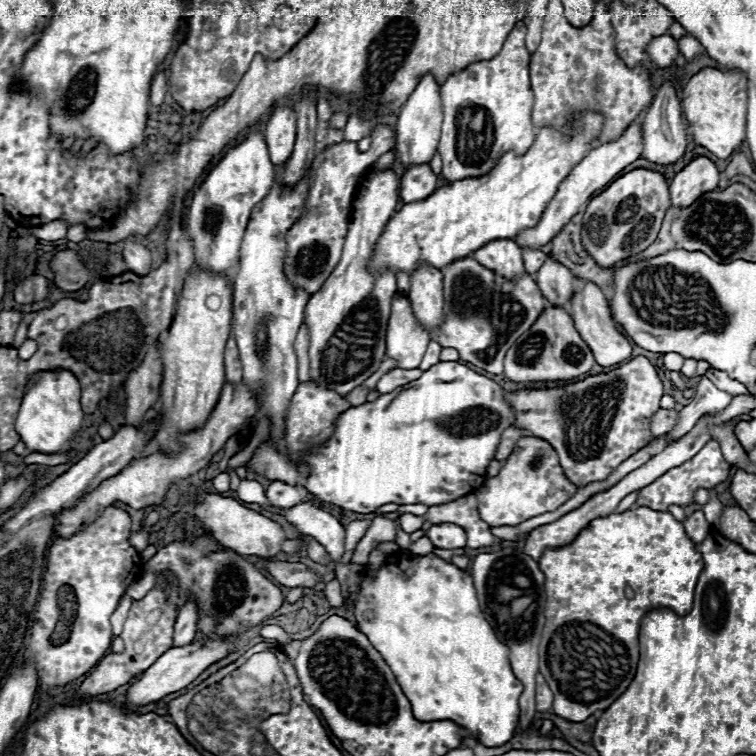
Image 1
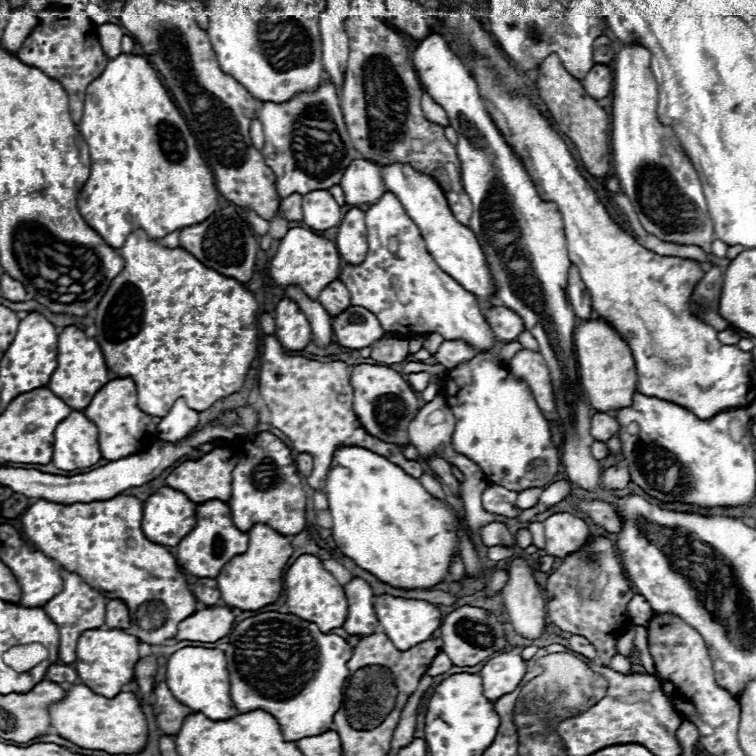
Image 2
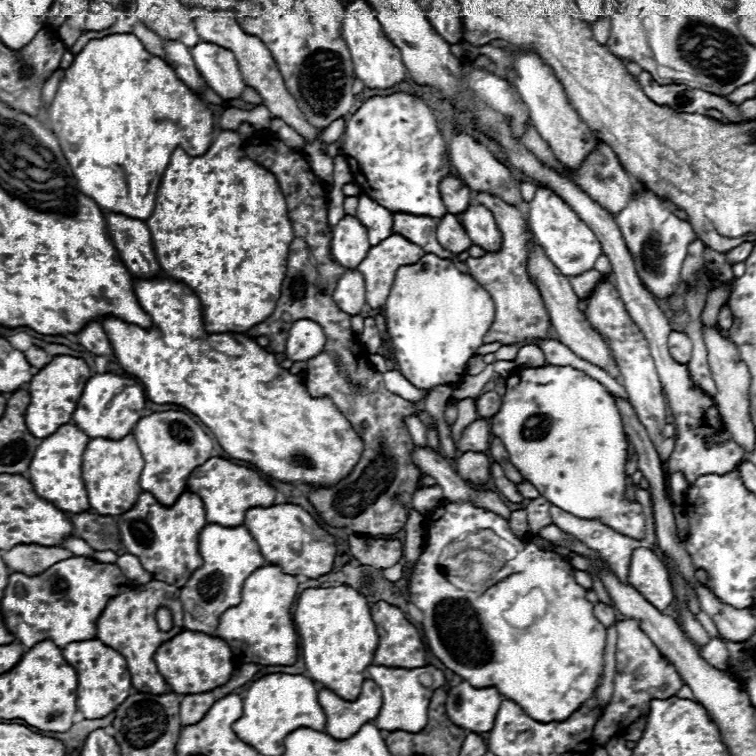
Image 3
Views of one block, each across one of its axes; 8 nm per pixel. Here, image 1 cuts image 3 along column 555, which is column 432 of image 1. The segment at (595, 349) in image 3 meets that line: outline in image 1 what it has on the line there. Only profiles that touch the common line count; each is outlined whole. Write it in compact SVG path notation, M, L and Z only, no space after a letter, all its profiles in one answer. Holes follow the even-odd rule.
M418 264L410 274L408 298L420 324L426 326L430 332L436 332L442 320L442 306L444 306L440 270L428 264Z

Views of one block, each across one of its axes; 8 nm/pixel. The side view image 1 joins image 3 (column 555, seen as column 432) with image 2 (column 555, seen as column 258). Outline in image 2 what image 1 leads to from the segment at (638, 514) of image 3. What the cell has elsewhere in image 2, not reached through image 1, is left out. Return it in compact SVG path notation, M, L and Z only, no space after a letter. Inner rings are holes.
M476 354L468 364L448 370L444 398L456 418L454 450L474 460L488 482L516 492L552 484L560 466L560 452L552 444L548 420L526 384L510 378L508 368L498 366L492 354Z

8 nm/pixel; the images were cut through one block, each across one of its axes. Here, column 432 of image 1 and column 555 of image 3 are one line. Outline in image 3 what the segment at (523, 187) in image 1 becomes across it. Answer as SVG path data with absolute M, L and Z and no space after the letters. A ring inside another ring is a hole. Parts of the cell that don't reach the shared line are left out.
M540 186L528 204L528 218L526 218L528 230L534 234L534 240L542 246L550 262L564 274L564 276L576 276L584 270L592 270L594 262L602 254L602 246L596 238L596 234L588 228L584 220L578 218L578 214L550 188Z

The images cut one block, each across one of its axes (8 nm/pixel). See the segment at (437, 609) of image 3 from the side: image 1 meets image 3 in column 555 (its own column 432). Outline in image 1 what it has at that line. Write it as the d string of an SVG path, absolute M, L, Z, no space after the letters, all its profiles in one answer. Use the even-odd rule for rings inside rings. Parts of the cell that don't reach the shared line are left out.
M406 552L390 554L376 570L364 572L354 606L356 626L392 668L396 682L412 702L414 716L422 722L452 720L472 732L484 746L506 744L518 722L518 698L522 682L512 674L508 646L494 638L492 626L484 620L472 576L436 554L412 558Z

